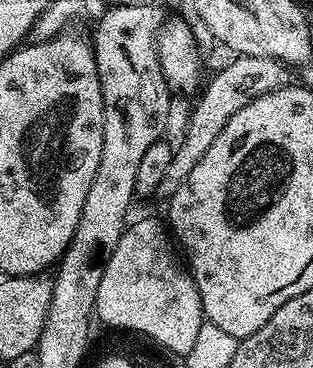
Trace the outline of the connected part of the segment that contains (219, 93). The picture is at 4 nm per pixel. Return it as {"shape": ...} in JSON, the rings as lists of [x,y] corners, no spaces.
{"shape":[[[236,56],[231,60],[235,61],[229,62],[224,69],[217,70],[212,75],[211,82],[208,85],[206,82],[202,86],[197,97],[199,102],[191,109],[187,130],[184,131],[179,146],[177,144],[174,146],[169,171],[165,171],[165,179],[161,179],[159,184],[158,196],[160,198],[170,199],[181,188],[193,171],[193,167],[197,167],[201,155],[205,155],[205,151],[209,151],[209,147],[213,147],[213,139],[217,139],[217,135],[221,135],[221,131],[225,131],[225,123],[233,115],[237,115],[237,111],[241,111],[241,107],[253,103],[253,99],[257,99],[269,91],[280,89],[282,85],[288,84],[289,69],[282,61],[274,61],[268,57],[241,56]]]}

